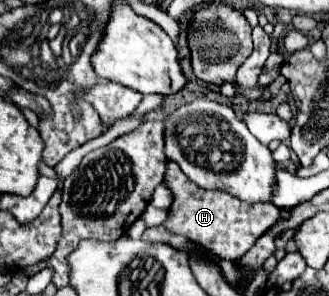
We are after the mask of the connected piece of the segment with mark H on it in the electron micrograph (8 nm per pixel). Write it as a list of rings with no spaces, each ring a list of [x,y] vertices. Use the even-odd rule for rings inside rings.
[[[175,161],[167,163],[165,171],[165,185],[173,193],[173,203],[169,207],[169,215],[165,219],[165,229],[183,235],[187,239],[193,239],[201,243],[203,247],[209,247],[211,251],[223,255],[225,259],[239,259],[243,257],[255,241],[277,223],[281,211],[273,203],[241,203],[239,199],[233,199],[229,193],[221,191],[205,191],[191,183],[185,173],[179,169]]]

